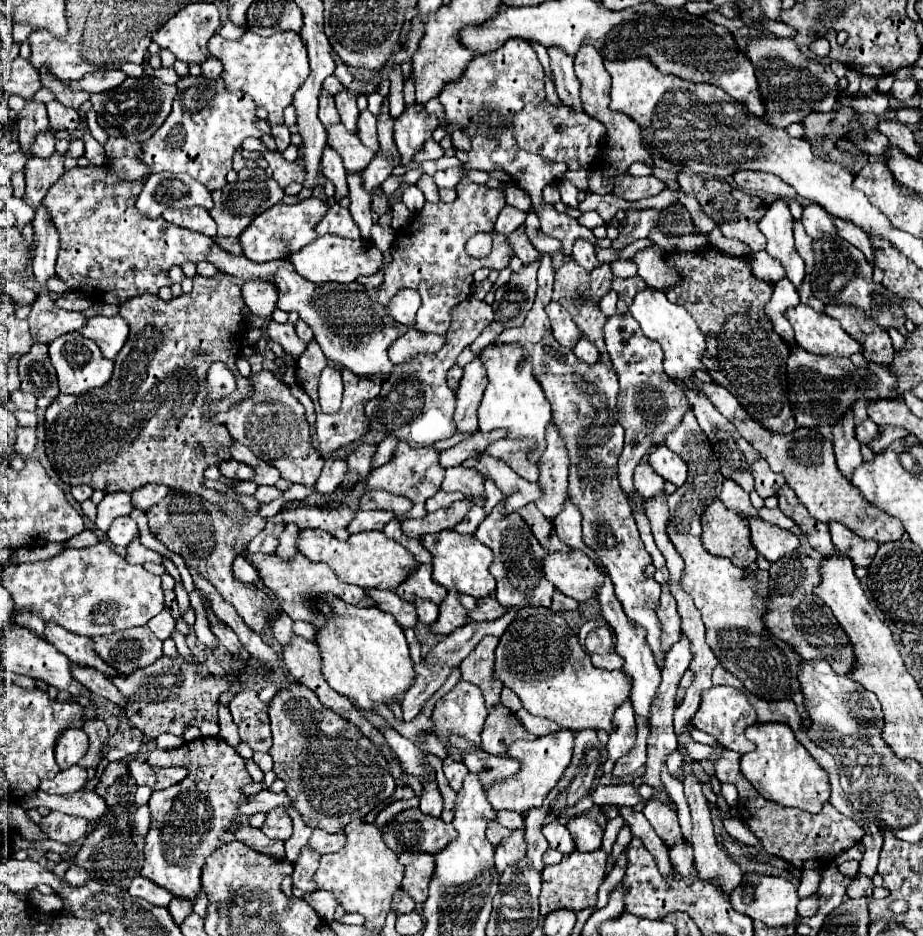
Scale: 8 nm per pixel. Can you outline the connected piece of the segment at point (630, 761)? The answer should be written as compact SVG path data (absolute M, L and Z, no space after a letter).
M636 717L636 725L638 725L636 747L632 747L632 751L628 755L624 755L622 759L616 761L616 767L612 771L616 779L630 779L646 763L646 739L650 733L648 723L642 717Z

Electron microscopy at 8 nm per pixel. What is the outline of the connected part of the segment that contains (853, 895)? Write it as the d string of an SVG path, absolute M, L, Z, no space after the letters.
M858 875L850 885L848 885L848 897L850 899L860 899L860 897L872 897L874 891L874 883L870 877L866 875Z

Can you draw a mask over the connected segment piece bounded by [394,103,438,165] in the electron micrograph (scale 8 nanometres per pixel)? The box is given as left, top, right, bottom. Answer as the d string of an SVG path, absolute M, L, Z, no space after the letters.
M414 103L396 119L394 141L402 155L402 165L408 165L412 161L416 149L422 147L428 137L432 137L432 131L436 127L438 119L434 115L428 115L422 103Z

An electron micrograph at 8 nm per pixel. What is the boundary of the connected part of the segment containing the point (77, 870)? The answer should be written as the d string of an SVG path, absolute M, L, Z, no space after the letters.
M70 865L68 871L66 871L66 881L70 885L78 885L78 883L86 883L88 881L88 875L86 875L86 869L80 867L80 865Z

